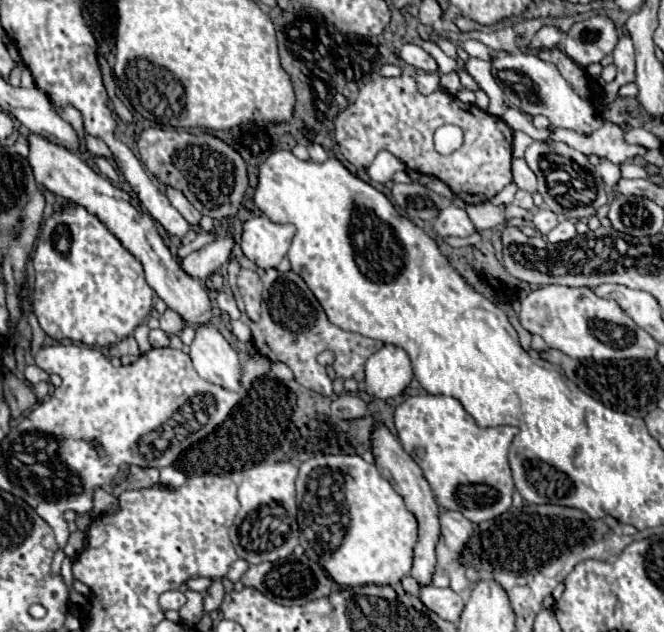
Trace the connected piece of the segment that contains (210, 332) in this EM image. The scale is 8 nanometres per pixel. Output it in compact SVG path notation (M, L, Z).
M214 325L196 327L196 339L190 345L190 359L198 375L208 383L230 391L242 389L240 359Z

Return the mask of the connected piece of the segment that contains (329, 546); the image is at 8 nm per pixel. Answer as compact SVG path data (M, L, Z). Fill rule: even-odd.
M320 455L320 457L312 457L308 461L304 461L298 469L298 479L296 479L296 503L298 503L298 527L300 527L300 545L304 547L306 555L312 561L318 561L328 573L330 577L338 583L338 585L346 585L346 587L358 587L358 585L394 585L398 583L404 575L410 573L412 567L412 549L416 545L418 539L418 523L416 517L406 509L404 499L392 489L392 485L380 477L376 465L366 463L360 455Z

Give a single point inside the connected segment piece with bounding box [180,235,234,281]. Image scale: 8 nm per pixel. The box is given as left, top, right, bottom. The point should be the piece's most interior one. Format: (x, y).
(201, 264)

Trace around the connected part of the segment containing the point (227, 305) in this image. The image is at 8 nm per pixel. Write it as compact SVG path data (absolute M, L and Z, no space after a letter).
M218 293L216 303L218 303L218 307L222 311L226 311L230 315L230 319L240 319L240 309L238 309L238 305L236 305L236 301L232 297L228 297L224 293Z

